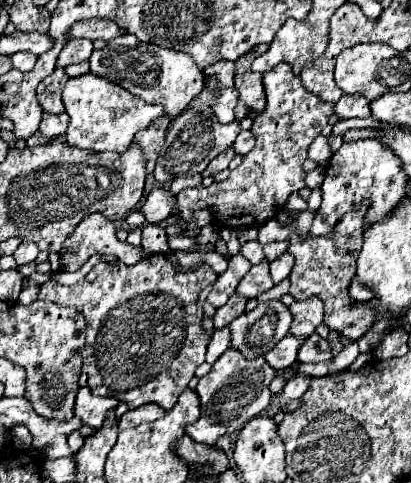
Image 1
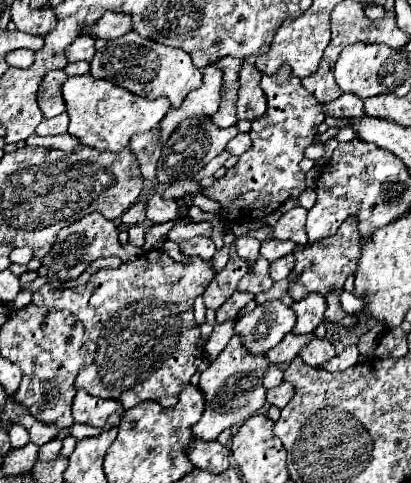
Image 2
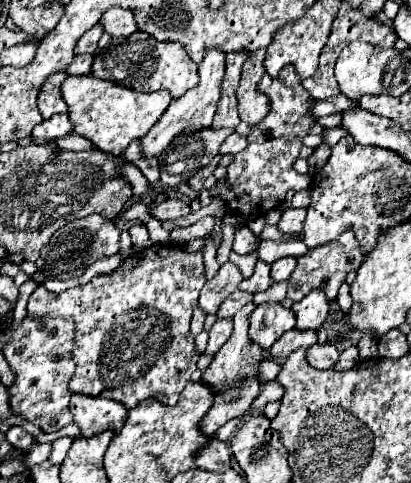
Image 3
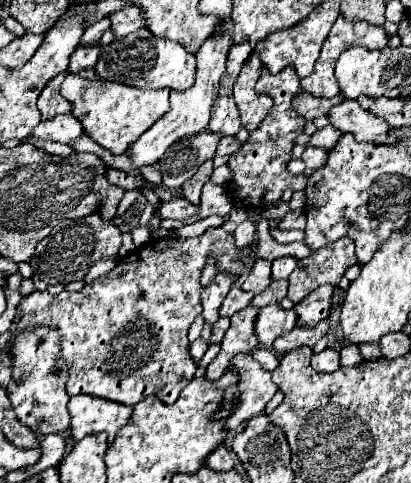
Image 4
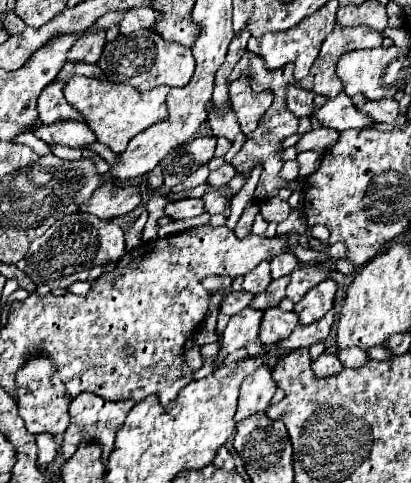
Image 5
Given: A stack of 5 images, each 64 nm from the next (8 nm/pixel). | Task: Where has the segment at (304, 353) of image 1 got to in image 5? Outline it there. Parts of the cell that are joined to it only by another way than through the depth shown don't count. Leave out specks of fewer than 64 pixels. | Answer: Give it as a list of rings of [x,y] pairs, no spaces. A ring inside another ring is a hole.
[[[324,352],[312,362],[312,370],[318,378],[328,378],[328,376],[338,376],[344,370],[344,366],[342,366],[342,362],[338,360],[336,354]]]

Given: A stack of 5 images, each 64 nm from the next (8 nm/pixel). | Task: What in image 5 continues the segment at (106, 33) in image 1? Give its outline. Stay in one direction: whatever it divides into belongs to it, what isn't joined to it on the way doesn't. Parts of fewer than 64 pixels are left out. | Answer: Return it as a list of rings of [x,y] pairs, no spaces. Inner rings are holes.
[[[132,8],[126,12],[126,16],[120,20],[120,32],[122,34],[130,34],[130,32],[136,32],[140,28],[148,28],[148,30],[154,30],[156,26],[156,20],[160,18],[160,12],[156,12],[154,8]]]

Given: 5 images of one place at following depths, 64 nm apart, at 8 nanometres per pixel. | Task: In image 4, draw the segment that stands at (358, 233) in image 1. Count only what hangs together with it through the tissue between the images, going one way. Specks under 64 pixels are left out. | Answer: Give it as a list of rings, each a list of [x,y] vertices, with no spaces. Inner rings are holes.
[[[340,238],[338,242],[316,250],[314,256],[300,260],[296,270],[290,274],[288,298],[296,304],[324,282],[338,286],[344,270],[352,264],[356,264],[356,256],[354,242],[350,238]]]

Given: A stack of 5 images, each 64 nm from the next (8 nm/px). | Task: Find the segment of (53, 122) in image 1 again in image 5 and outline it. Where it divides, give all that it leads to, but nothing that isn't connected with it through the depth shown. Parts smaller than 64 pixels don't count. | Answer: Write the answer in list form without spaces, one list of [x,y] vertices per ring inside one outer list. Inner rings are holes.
[[[74,120],[40,126],[36,130],[36,136],[44,140],[48,146],[62,144],[68,148],[86,148],[96,142],[96,136],[92,136],[92,130],[84,122],[74,122]]]

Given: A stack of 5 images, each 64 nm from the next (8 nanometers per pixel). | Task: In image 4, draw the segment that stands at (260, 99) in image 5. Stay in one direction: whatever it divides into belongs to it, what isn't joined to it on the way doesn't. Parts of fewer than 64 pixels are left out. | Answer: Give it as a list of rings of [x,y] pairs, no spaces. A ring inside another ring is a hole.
[[[252,52],[244,62],[240,76],[236,78],[236,84],[234,84],[234,100],[242,118],[242,126],[248,132],[254,132],[272,108],[272,98],[268,98],[266,94],[258,94],[254,90],[254,82],[260,74],[260,66],[262,62],[258,54]]]

